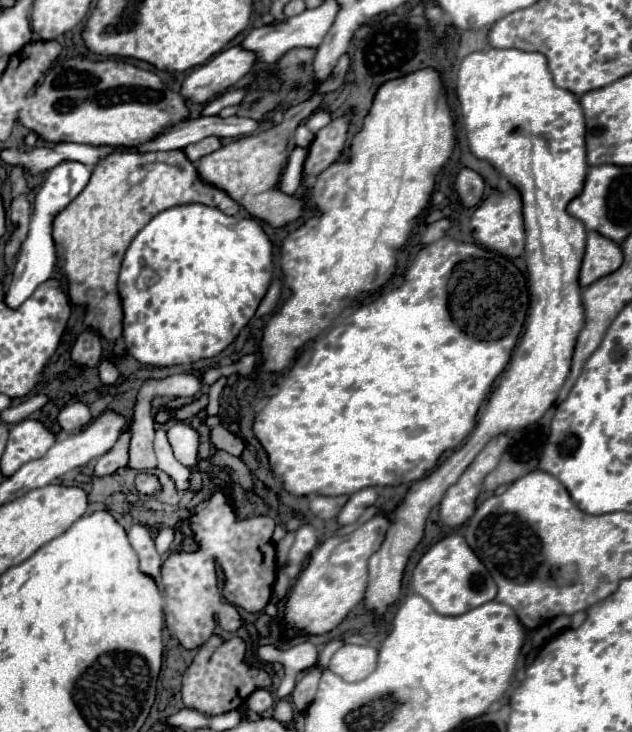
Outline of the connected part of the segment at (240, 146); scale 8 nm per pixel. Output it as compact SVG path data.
M342 55L340 61L334 67L332 77L326 83L322 83L320 87L316 87L316 93L308 101L288 109L284 113L284 121L280 125L274 125L272 129L262 131L258 135L250 135L250 137L232 141L232 143L224 145L222 149L202 157L196 163L196 171L198 171L200 179L208 185L214 185L214 187L222 189L234 201L238 201L252 217L256 217L260 221L266 221L272 227L284 227L286 223L296 221L304 211L302 201L298 199L298 205L294 205L294 197L288 197L288 195L280 193L280 189L278 189L280 173L284 171L284 167L288 163L288 153L290 153L290 143L288 141L292 139L292 135L294 135L296 127L302 123L302 119L312 115L312 111L320 103L322 95L330 93L330 91L336 91L346 81L348 69L350 69L350 57Z

